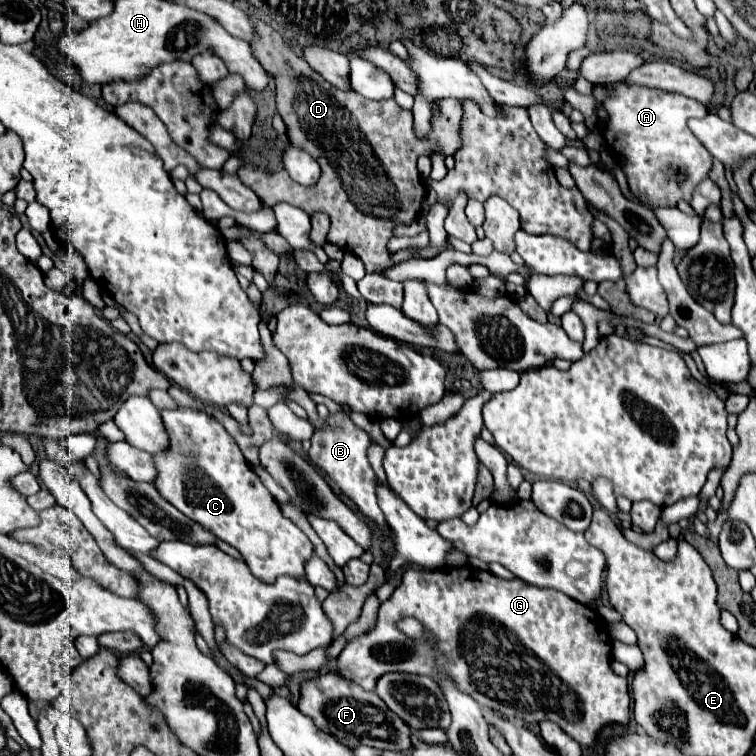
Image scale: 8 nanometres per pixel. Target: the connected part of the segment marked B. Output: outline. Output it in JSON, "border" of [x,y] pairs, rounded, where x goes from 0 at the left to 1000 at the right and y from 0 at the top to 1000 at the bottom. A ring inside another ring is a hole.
{"border":[[[437,546],[437,552],[431,557],[434,557],[434,565],[426,570],[415,570],[415,575],[413,575],[413,591],[407,597],[413,612],[418,612],[423,620],[429,620],[442,634],[442,639],[450,644],[450,649],[471,665],[471,671],[476,673],[476,679],[481,684],[492,687],[508,705],[513,705],[516,700],[497,665],[497,628],[484,604],[484,594],[492,586],[492,581],[487,578],[484,570],[474,567],[452,546],[444,546],[444,549]]]}

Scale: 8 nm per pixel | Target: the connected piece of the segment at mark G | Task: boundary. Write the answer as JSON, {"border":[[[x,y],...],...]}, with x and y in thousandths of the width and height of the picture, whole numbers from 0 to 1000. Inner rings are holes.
{"border":[[[614,747],[614,750],[585,750],[585,753],[574,753],[574,755],[550,755],[550,753],[540,753],[534,761],[532,761],[532,771],[529,776],[521,782],[521,787],[508,795],[503,800],[503,808],[500,808],[500,821],[497,821],[497,829],[484,837],[481,843],[476,845],[468,845],[466,851],[458,853],[458,858],[450,864],[447,869],[447,885],[450,885],[450,893],[452,896],[460,896],[463,901],[471,901],[474,906],[479,906],[481,911],[487,914],[495,914],[497,911],[497,901],[511,893],[511,890],[553,890],[553,893],[577,893],[577,888],[587,888],[590,893],[595,893],[608,911],[614,911],[619,919],[624,919],[638,935],[646,935],[646,938],[653,938],[669,948],[677,948],[677,951],[685,951],[685,954],[696,954],[696,956],[714,956],[720,951],[725,954],[733,954],[738,956],[759,980],[765,980],[767,985],[772,988],[786,988],[788,980],[791,980],[791,972],[794,967],[802,962],[802,959],[823,959],[823,962],[831,962],[833,956],[833,919],[831,919],[831,903],[828,903],[828,896],[820,896],[815,893],[810,885],[807,885],[807,861],[810,861],[810,848],[804,843],[804,835],[802,835],[802,821],[794,816],[791,808],[754,792],[751,787],[741,784],[741,782],[730,782],[730,779],[714,779],[714,776],[704,776],[698,771],[690,771],[688,766],[677,766],[677,769],[669,769],[669,766],[661,766],[651,758],[643,758],[643,755],[635,755],[624,747]],[[529,816],[548,816],[553,819],[579,848],[577,851],[566,851],[566,848],[545,848],[540,843],[534,843],[526,832],[524,832],[524,824],[521,821],[529,821]]]}

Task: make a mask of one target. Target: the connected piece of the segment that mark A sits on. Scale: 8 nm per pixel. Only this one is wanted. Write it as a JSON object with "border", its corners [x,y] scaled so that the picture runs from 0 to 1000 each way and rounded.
{"border":[[[815,110],[810,118],[810,128],[799,134],[799,144],[804,147],[804,163],[799,168],[799,184],[804,194],[812,200],[815,208],[825,208],[825,229],[831,234],[831,245],[836,255],[849,266],[852,274],[894,274],[899,263],[913,266],[918,247],[937,234],[937,226],[942,221],[942,205],[931,197],[931,192],[918,181],[918,176],[910,171],[907,160],[911,156],[929,156],[937,144],[899,123],[873,120],[873,118],[847,118],[839,112],[831,118],[823,110]]]}

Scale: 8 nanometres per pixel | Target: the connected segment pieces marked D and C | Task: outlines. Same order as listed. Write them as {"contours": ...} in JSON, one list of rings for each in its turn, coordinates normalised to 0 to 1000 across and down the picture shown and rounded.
{"contours":[[[[333,22],[333,30],[336,30],[336,38],[339,38],[339,49],[331,54],[331,65],[333,65],[333,73],[344,81],[344,86],[365,104],[365,139],[368,139],[368,152],[373,155],[373,160],[376,160],[376,165],[378,165],[381,184],[386,187],[386,192],[402,197],[405,202],[410,202],[410,205],[423,216],[423,221],[426,221],[426,234],[423,234],[423,239],[421,239],[415,247],[399,247],[399,245],[394,245],[394,242],[376,242],[376,234],[370,234],[370,231],[349,231],[349,229],[341,229],[341,218],[325,218],[325,221],[320,221],[320,224],[315,226],[317,239],[320,239],[323,245],[328,245],[328,247],[341,258],[344,269],[352,271],[352,274],[362,274],[365,269],[384,269],[384,271],[392,271],[392,274],[402,276],[405,282],[415,282],[415,279],[429,279],[429,282],[434,282],[434,284],[437,284],[437,292],[439,292],[437,308],[434,308],[434,319],[439,319],[442,324],[450,324],[450,329],[463,332],[463,335],[468,335],[471,340],[476,340],[476,343],[481,345],[487,361],[500,361],[500,364],[505,364],[508,358],[513,358],[516,353],[521,353],[519,337],[516,337],[513,329],[511,329],[513,316],[521,313],[521,303],[524,303],[526,298],[542,298],[542,295],[556,284],[558,263],[563,261],[563,247],[561,247],[561,242],[558,242],[558,234],[556,234],[556,242],[553,242],[553,224],[550,224],[550,210],[553,210],[553,205],[569,205],[571,192],[582,192],[585,200],[587,200],[590,205],[598,205],[598,200],[606,200],[606,197],[611,194],[611,187],[608,187],[608,163],[611,163],[611,152],[614,152],[611,136],[603,134],[603,131],[582,131],[582,144],[587,144],[587,155],[585,155],[582,160],[571,157],[571,181],[569,181],[566,187],[550,187],[550,179],[545,179],[545,147],[532,144],[521,131],[513,131],[513,134],[492,134],[492,131],[484,131],[484,128],[479,128],[479,126],[474,126],[474,123],[458,123],[458,120],[442,118],[442,112],[437,112],[434,107],[429,107],[415,91],[410,91],[410,86],[407,86],[399,75],[394,75],[394,73],[384,65],[384,60],[370,49],[370,44],[365,44],[357,33],[352,33],[349,28],[344,28],[344,25],[339,25],[339,22]]],[[[243,538],[233,544],[214,544],[214,554],[222,567],[222,575],[228,578],[228,599],[222,599],[222,604],[204,604],[209,620],[204,642],[212,647],[212,655],[222,660],[235,676],[241,676],[249,687],[265,692],[280,708],[312,724],[320,739],[325,742],[325,747],[331,750],[331,755],[344,769],[360,771],[370,761],[402,763],[402,742],[405,737],[415,734],[413,718],[384,687],[373,681],[368,665],[354,652],[354,647],[344,639],[344,634],[333,626],[317,591],[302,575],[302,570],[272,546]]]]}

